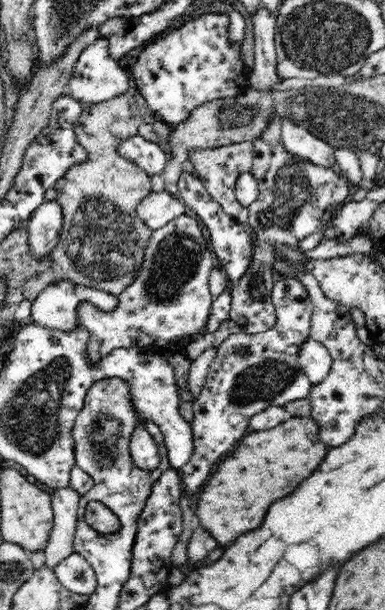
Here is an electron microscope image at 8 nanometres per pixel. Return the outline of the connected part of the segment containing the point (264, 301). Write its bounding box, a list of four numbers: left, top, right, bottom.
[184,114,353,360]

